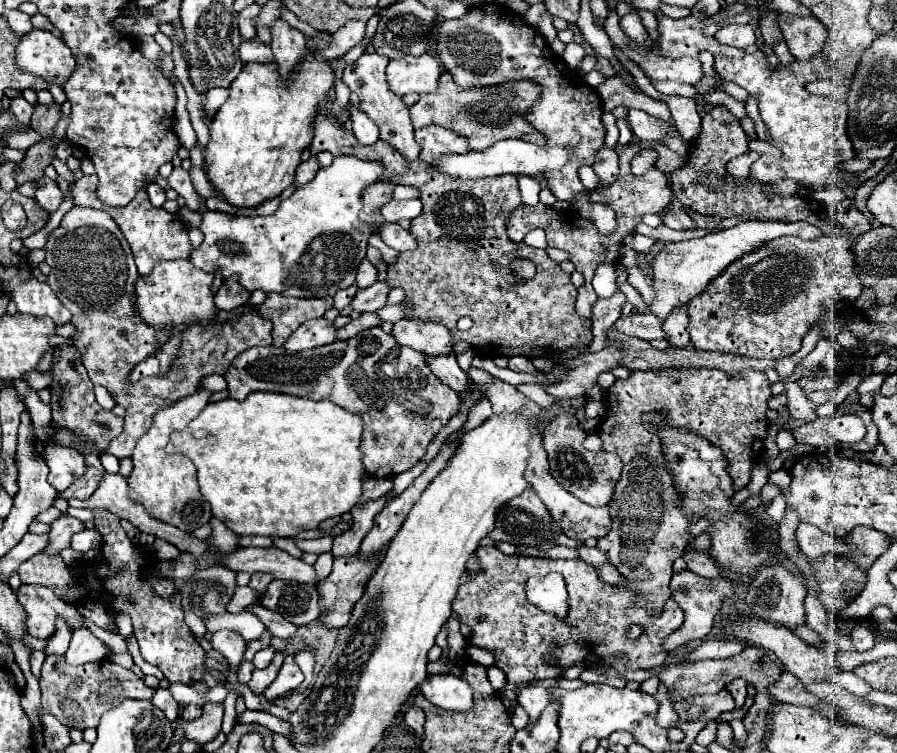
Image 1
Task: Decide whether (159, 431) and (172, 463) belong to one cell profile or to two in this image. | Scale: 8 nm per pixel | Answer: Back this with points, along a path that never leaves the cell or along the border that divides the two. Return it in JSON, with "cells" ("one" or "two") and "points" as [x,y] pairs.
{"cells":"one","points":[[155,462],[167,468]]}

